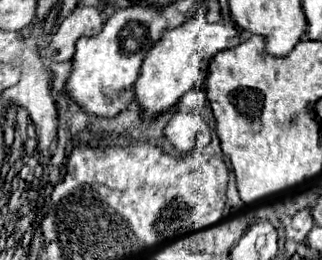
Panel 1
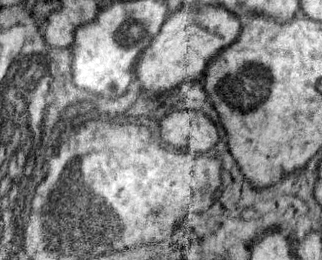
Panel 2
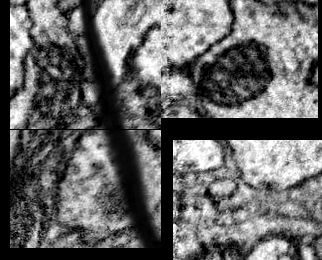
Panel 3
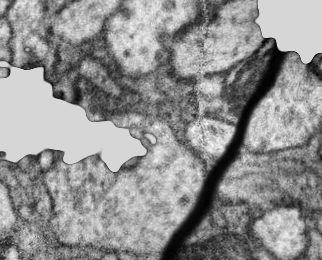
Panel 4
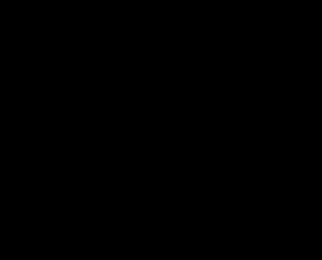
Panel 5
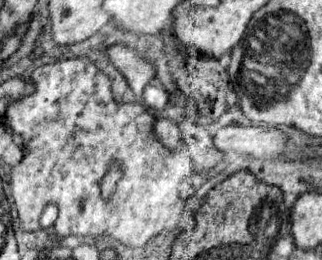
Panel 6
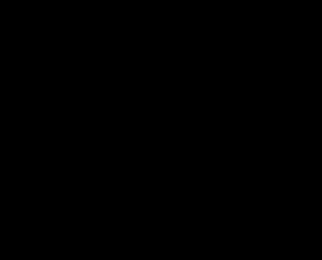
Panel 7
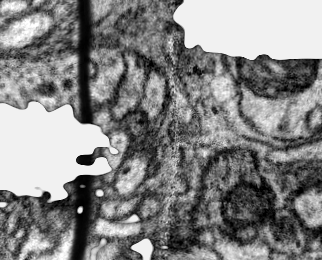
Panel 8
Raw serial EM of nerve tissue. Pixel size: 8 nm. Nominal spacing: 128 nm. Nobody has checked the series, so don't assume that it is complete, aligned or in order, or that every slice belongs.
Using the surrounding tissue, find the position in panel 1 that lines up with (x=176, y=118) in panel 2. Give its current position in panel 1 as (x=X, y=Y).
(x=185, y=122)

